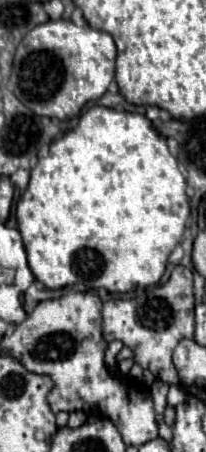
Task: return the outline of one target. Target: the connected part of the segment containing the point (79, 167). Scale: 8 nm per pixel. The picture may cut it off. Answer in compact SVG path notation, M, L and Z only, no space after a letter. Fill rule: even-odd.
M91 106L79 118L79 126L75 126L65 136L51 142L49 154L45 158L39 158L37 166L31 170L29 186L23 192L21 200L17 202L17 224L19 224L19 232L23 236L31 272L35 274L35 278L41 284L45 284L45 288L51 288L51 290L79 284L79 286L91 288L91 290L105 288L109 292L131 292L131 290L155 286L165 272L169 254L181 242L181 236L185 232L185 224L187 224L187 216L189 216L189 198L187 198L185 190L187 190L187 184L185 184L185 176L179 170L177 158L169 152L165 136L155 130L155 126L151 124L151 120L147 116L128 111L117 112L113 108L103 108L103 106Z

